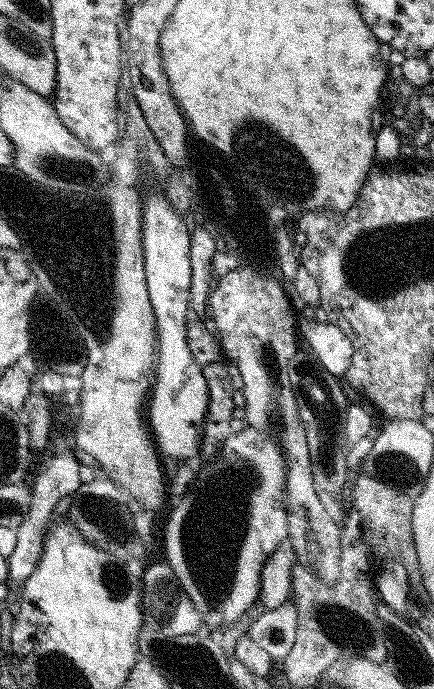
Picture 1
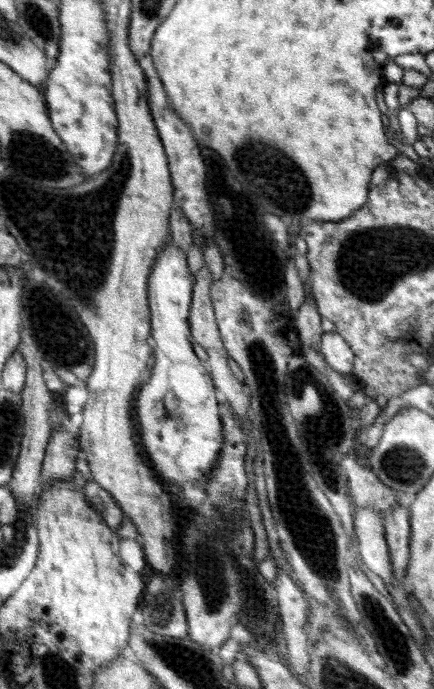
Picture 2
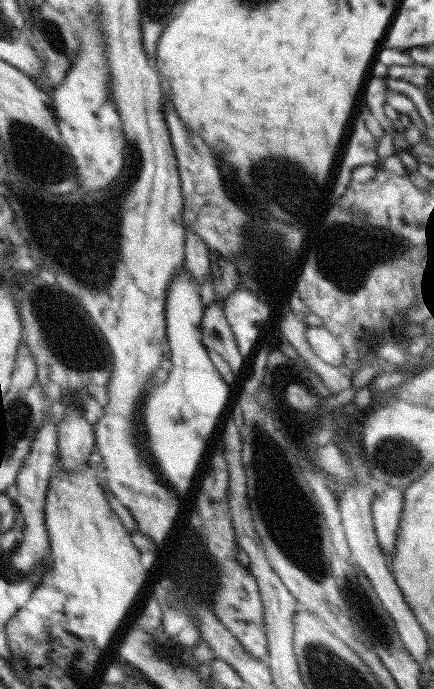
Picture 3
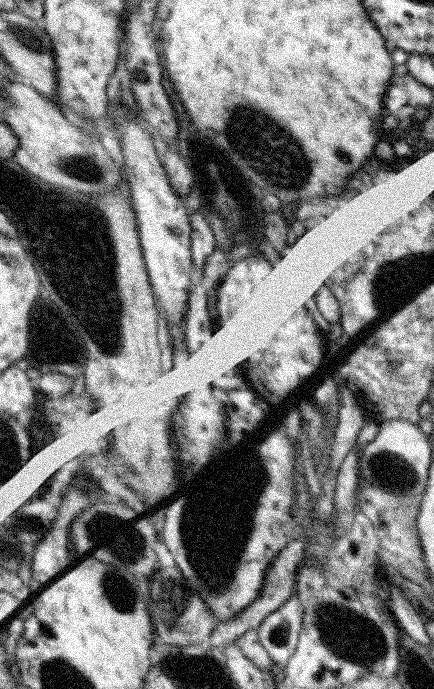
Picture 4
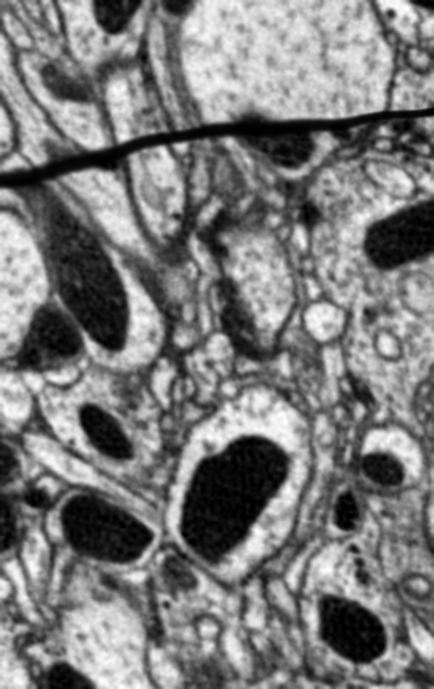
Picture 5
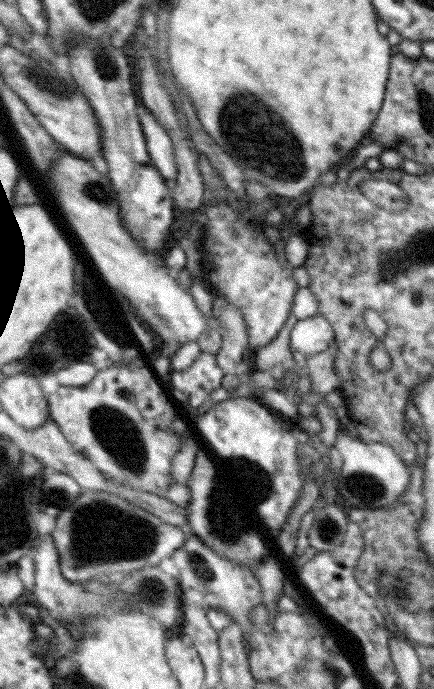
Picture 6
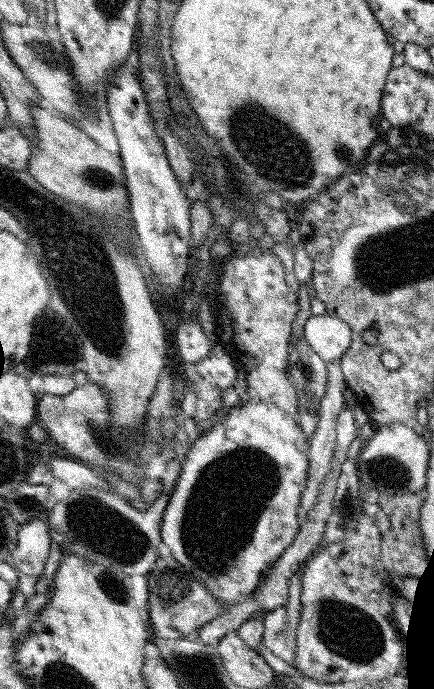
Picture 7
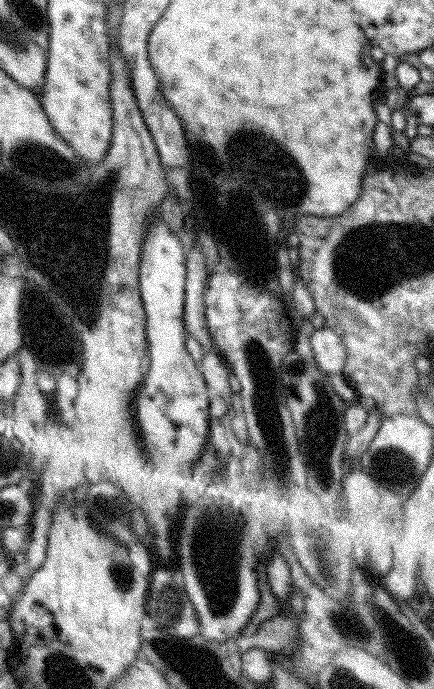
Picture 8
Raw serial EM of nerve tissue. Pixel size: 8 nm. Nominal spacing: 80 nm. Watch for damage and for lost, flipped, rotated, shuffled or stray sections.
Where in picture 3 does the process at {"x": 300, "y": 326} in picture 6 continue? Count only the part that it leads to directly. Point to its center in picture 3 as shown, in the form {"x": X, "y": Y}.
{"x": 327, "y": 348}

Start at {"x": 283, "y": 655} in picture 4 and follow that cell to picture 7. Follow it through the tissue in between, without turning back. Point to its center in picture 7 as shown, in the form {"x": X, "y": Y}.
{"x": 280, "y": 627}

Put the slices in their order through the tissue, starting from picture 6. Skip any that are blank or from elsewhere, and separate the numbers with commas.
6, 5, 7, 4, 1, 8, 2, 3

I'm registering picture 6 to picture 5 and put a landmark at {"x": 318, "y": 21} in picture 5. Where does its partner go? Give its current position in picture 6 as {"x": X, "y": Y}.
{"x": 309, "y": 14}

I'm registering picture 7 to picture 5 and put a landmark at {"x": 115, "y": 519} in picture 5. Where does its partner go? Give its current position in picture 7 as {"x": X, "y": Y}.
{"x": 116, "y": 525}

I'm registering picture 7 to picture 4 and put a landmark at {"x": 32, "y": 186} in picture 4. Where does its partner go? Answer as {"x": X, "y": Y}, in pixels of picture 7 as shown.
{"x": 38, "y": 193}

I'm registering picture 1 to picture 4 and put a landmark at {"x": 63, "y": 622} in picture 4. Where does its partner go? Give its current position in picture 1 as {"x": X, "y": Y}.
{"x": 61, "y": 619}

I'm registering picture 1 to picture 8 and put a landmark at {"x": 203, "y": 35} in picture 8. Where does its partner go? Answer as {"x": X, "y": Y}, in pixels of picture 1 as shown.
{"x": 209, "y": 36}

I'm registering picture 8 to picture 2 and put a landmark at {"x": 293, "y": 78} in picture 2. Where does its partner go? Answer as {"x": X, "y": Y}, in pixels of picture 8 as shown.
{"x": 287, "y": 77}

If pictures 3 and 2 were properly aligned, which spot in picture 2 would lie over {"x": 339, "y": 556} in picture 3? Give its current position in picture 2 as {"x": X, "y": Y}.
{"x": 352, "y": 562}

